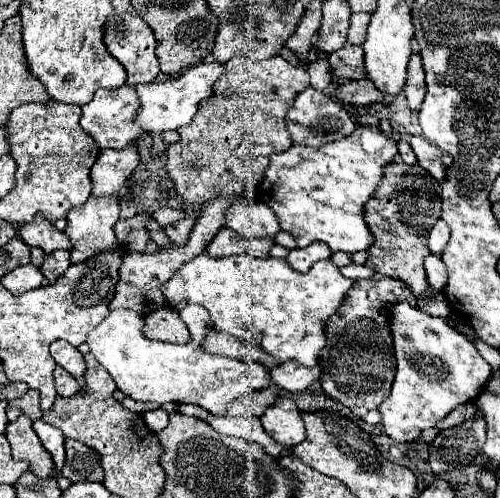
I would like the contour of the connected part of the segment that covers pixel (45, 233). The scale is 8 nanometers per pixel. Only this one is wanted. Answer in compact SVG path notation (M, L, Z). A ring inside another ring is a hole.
M42 214L34 216L34 222L22 224L18 230L18 236L28 244L28 246L38 246L46 254L54 250L70 250L70 238L56 230L52 222L46 222Z

